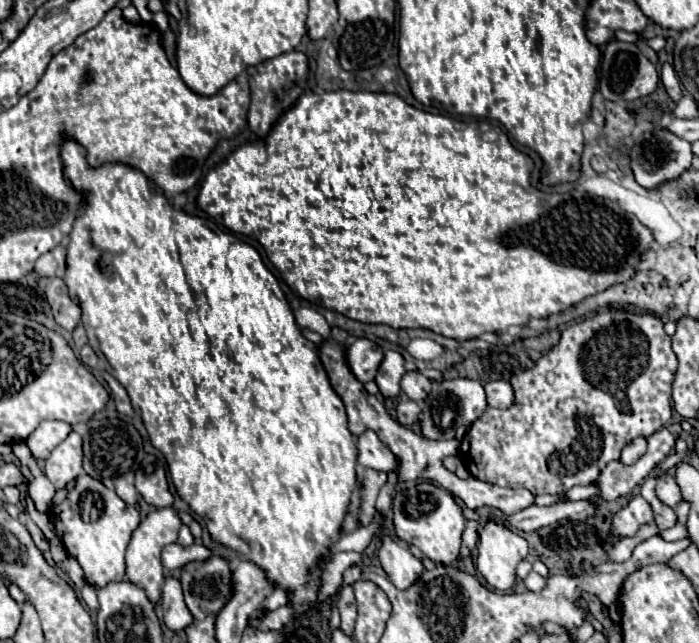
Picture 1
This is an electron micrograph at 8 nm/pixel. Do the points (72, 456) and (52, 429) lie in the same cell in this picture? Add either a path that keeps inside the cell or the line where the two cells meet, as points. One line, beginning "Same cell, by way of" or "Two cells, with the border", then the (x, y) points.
Two cells, with the border (45, 461), (54, 451), (54, 448), (61, 444), (68, 437), (68, 434), (74, 430)

